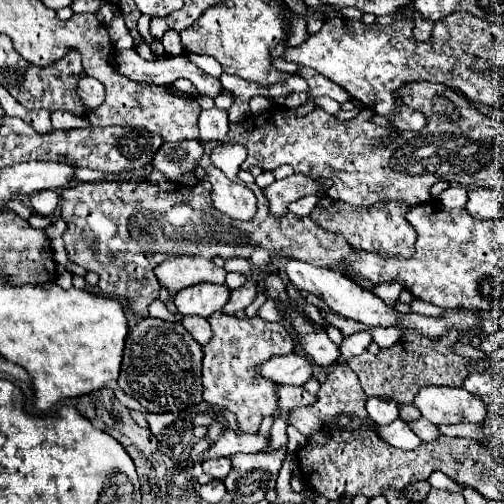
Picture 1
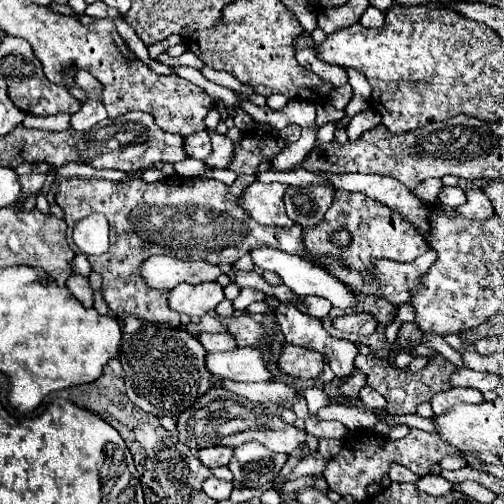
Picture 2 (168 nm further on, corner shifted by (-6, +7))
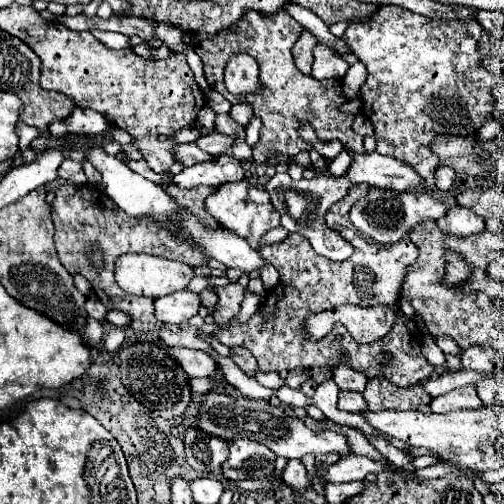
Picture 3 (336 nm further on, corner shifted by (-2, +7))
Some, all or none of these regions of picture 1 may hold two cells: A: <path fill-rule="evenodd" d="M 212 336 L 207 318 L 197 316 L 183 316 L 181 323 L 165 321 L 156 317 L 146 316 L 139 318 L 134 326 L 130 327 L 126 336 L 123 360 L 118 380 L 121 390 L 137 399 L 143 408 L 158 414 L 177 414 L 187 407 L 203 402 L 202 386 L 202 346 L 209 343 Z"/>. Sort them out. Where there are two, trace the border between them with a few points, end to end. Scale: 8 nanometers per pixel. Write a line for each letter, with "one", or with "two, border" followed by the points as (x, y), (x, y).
A: two, border (181, 323), (185, 330), (201, 346)

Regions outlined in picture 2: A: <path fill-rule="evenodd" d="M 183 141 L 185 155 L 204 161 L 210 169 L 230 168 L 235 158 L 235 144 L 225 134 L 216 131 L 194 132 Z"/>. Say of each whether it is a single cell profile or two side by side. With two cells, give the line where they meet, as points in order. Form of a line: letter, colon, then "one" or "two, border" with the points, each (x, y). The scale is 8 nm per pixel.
A: two, border (209, 131), (211, 151), (204, 160)

